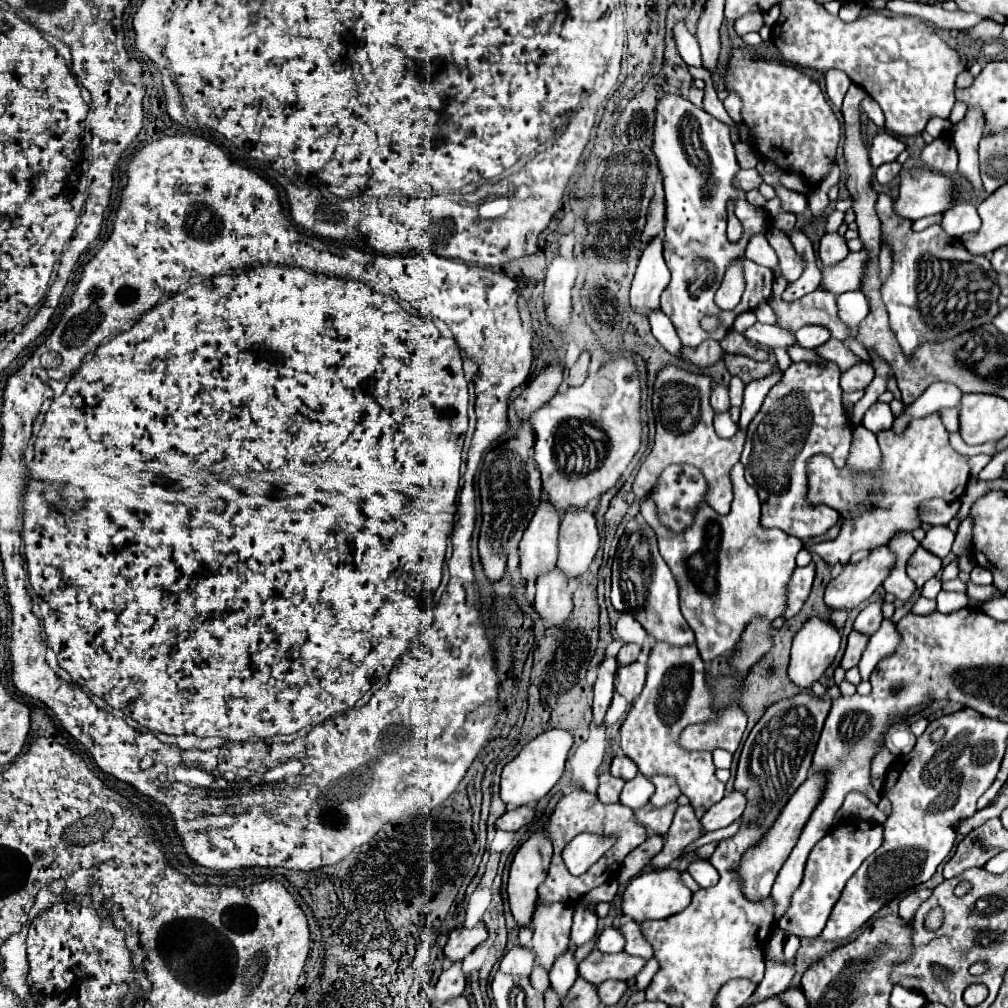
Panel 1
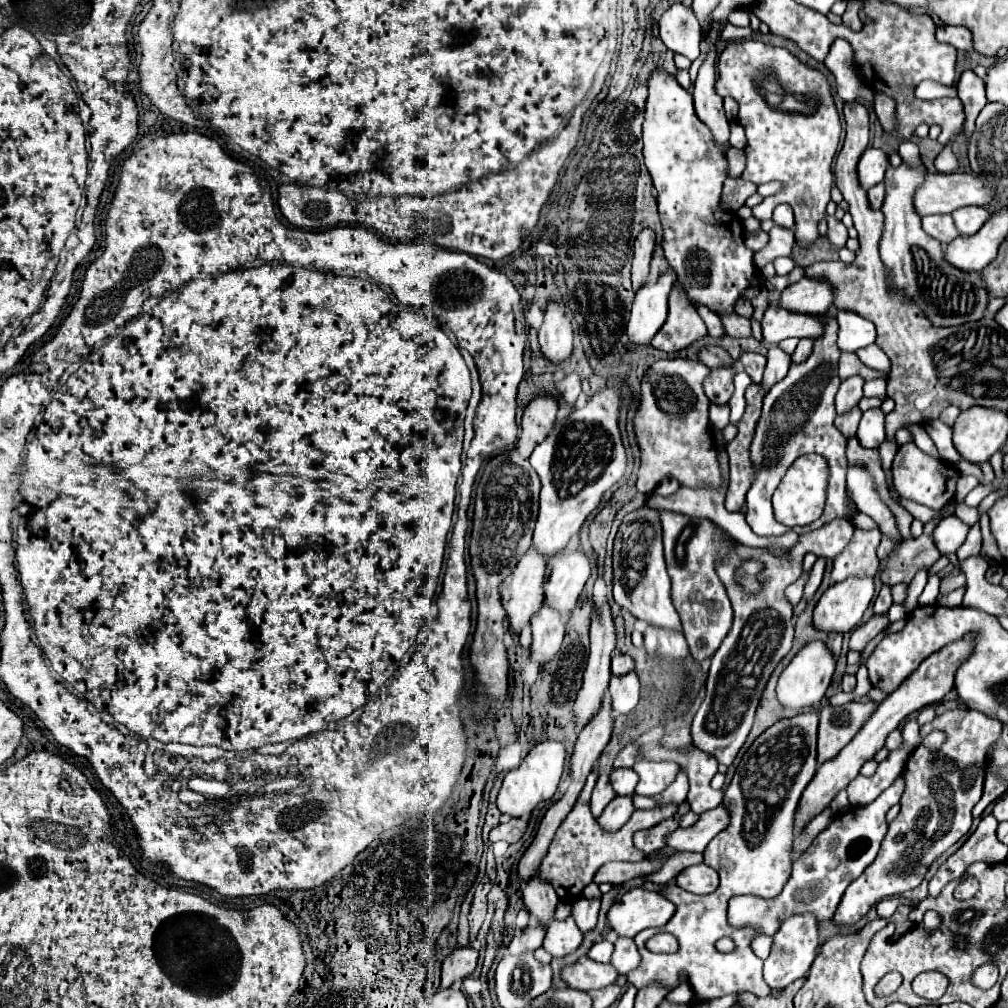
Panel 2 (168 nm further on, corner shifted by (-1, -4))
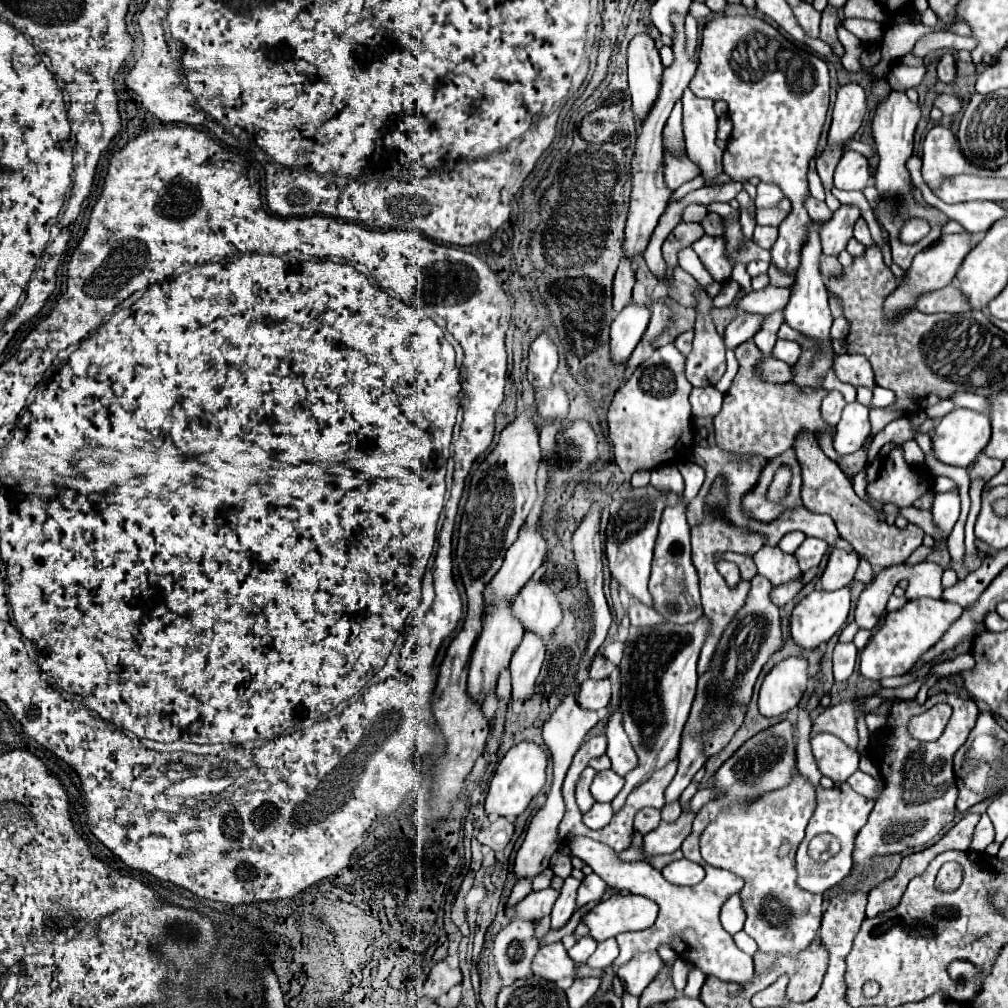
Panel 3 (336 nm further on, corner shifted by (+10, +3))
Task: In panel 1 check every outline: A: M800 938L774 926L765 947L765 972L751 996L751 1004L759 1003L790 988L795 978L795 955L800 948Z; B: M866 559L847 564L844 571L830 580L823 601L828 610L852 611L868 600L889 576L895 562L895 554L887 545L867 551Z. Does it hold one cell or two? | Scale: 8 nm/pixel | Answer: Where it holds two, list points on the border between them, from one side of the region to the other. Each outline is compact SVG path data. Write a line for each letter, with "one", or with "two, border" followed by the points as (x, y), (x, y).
A: two, border (766, 959), (768, 957), (774, 959), (793, 959)
B: one

